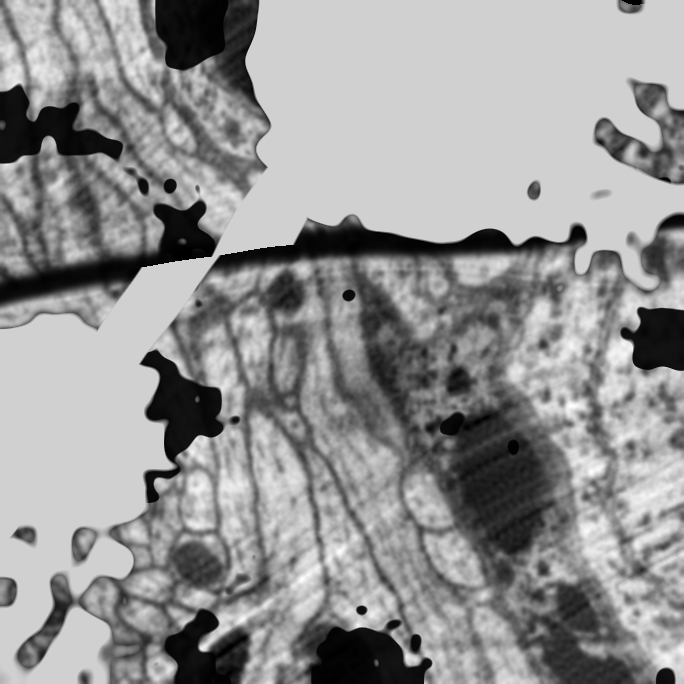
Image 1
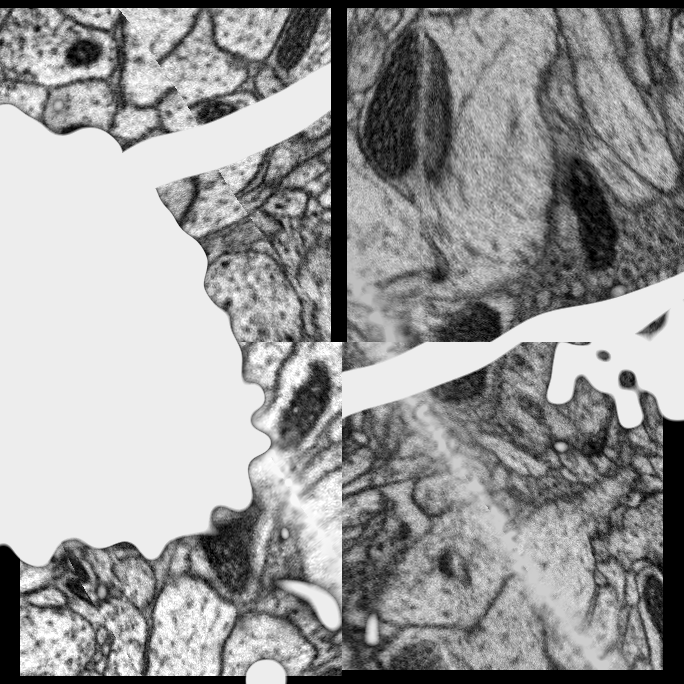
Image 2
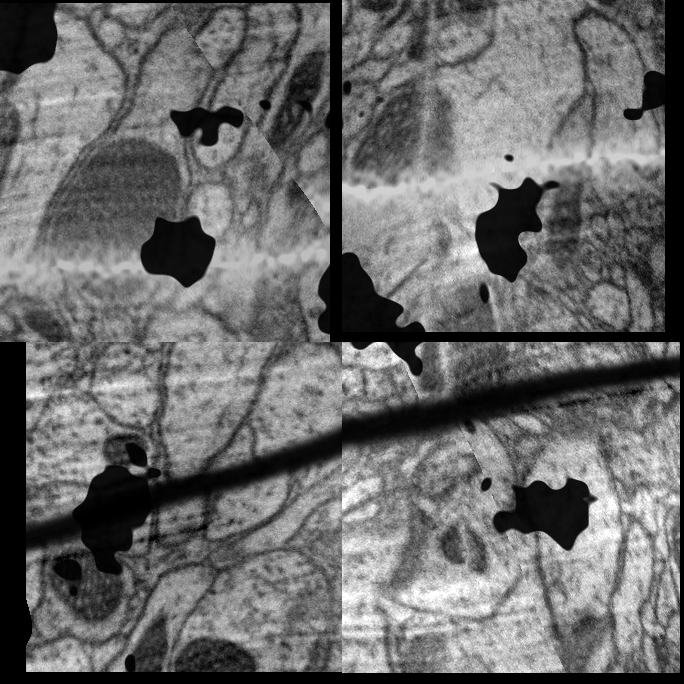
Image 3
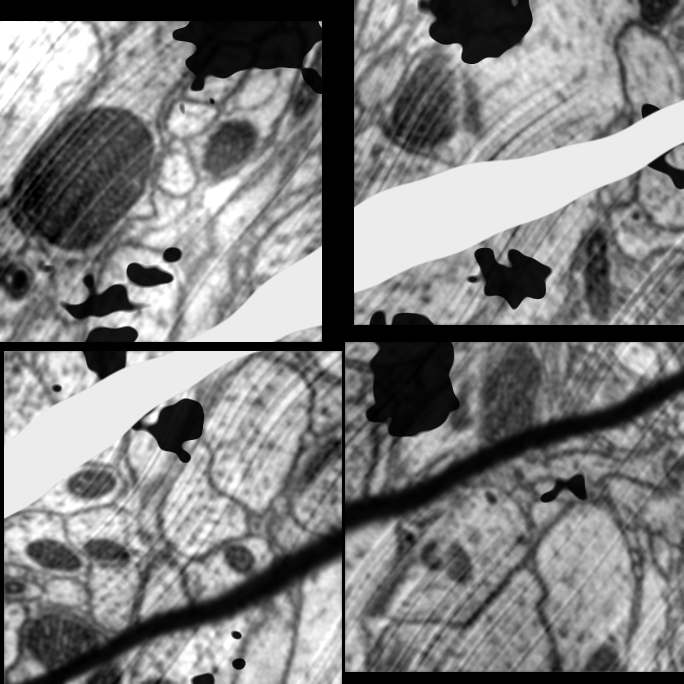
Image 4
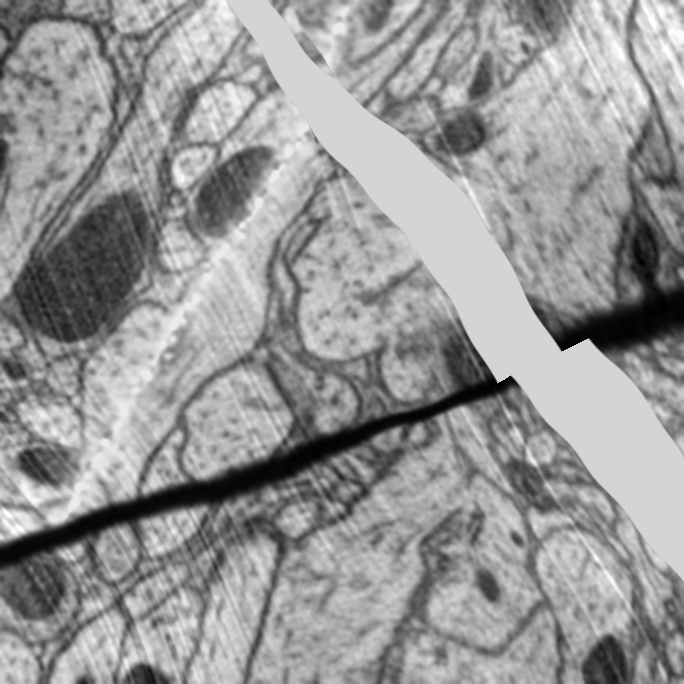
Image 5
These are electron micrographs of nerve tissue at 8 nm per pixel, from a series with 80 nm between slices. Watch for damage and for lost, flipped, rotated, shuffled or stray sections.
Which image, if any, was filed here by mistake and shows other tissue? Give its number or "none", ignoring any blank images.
1

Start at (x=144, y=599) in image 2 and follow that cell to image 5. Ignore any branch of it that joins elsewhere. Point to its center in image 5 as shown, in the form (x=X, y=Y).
(x=64, y=372)

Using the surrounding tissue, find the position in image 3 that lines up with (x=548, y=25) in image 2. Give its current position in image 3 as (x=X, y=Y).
(x=571, y=59)

